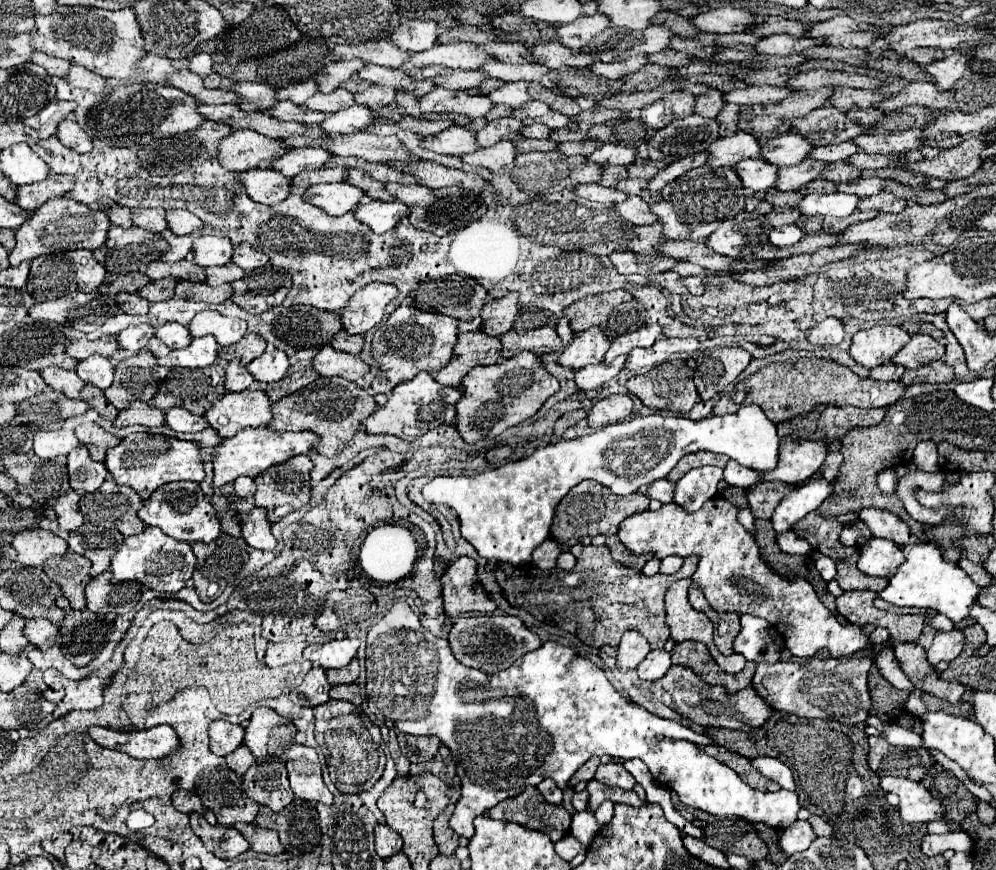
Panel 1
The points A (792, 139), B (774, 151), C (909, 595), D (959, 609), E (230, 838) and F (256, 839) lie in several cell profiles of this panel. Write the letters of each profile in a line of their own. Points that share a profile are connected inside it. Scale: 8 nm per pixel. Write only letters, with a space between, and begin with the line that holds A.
A B
C D
E
F

